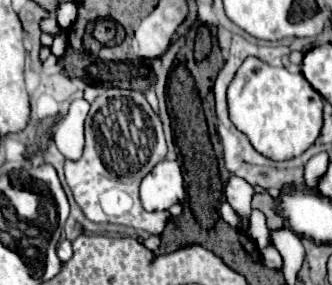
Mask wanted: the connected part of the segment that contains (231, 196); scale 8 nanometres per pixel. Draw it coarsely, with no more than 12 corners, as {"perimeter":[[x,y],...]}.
{"perimeter":[[230,177],[224,195],[240,217],[240,231],[250,221],[254,189],[240,177]]}

